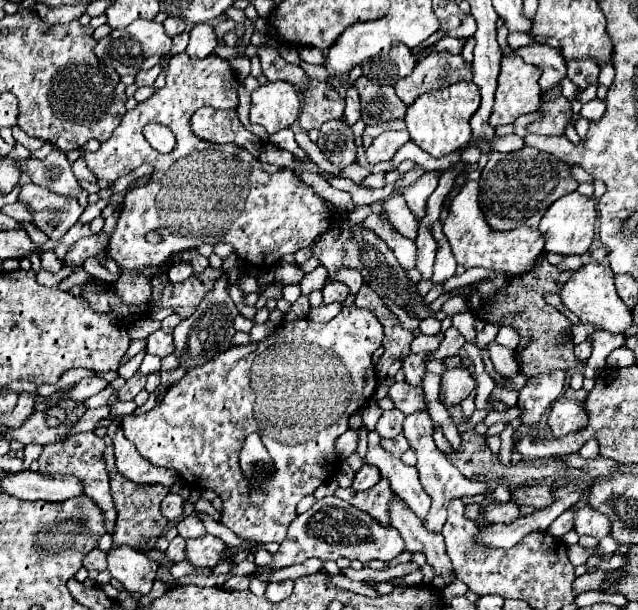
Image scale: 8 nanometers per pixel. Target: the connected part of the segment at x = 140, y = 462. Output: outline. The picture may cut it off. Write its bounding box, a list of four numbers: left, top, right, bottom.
[107,424,179,486]

